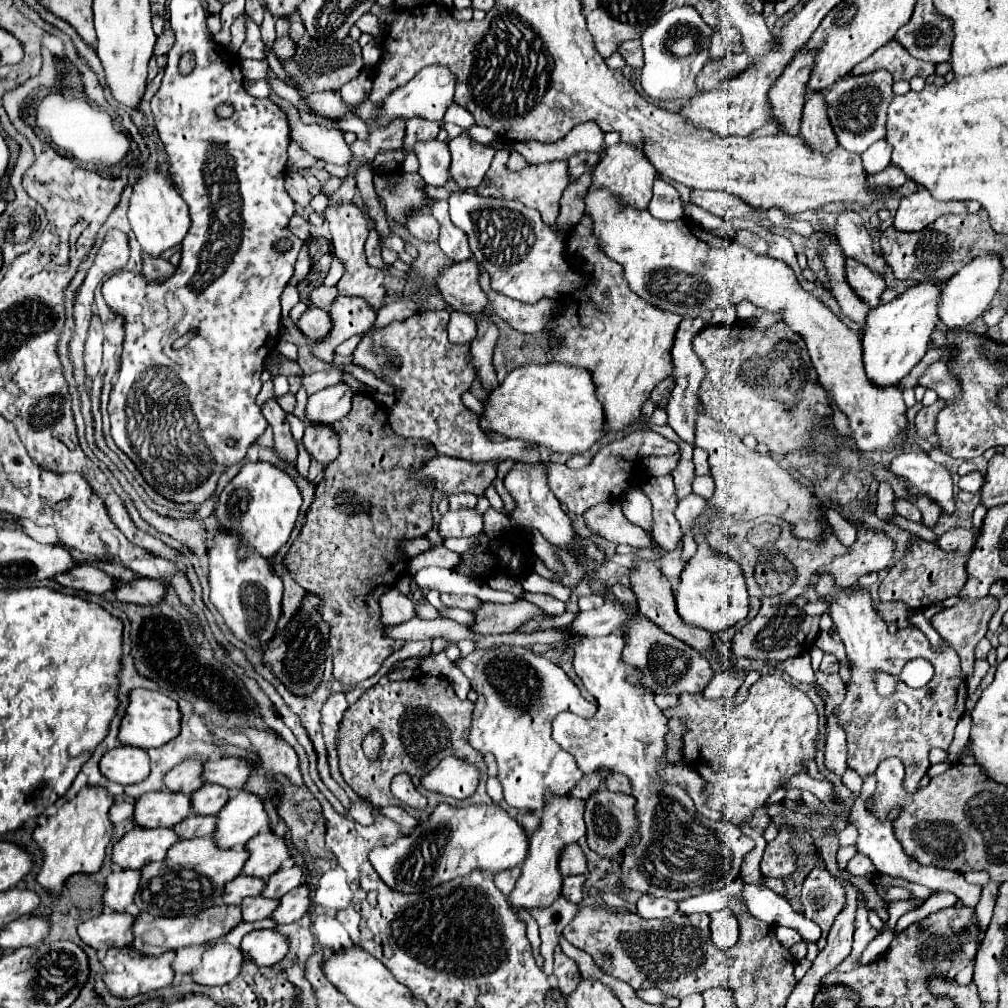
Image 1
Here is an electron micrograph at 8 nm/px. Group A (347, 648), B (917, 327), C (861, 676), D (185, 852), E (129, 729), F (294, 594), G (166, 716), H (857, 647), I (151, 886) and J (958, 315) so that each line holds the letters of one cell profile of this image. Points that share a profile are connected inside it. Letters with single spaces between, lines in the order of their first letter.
A
B
C H
D I
E G
F
J

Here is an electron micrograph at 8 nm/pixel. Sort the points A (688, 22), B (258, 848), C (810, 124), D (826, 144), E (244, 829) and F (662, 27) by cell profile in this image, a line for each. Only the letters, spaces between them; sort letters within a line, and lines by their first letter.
A F
B
C D
E

